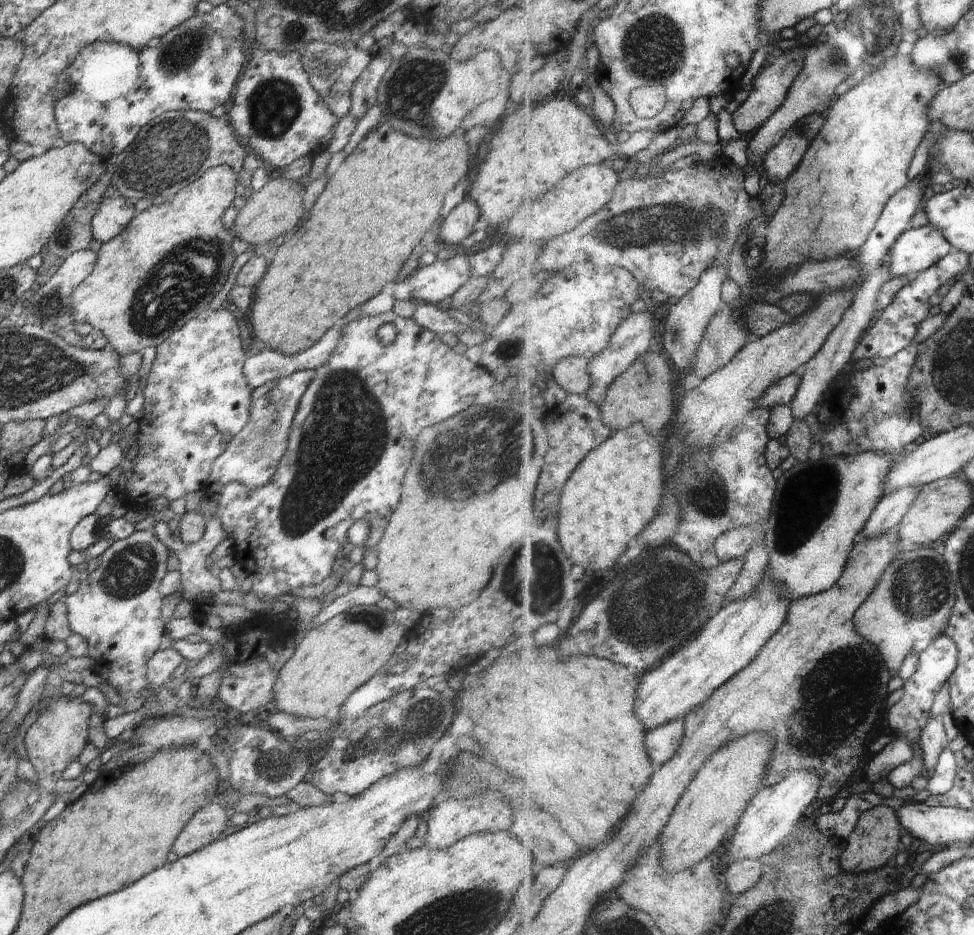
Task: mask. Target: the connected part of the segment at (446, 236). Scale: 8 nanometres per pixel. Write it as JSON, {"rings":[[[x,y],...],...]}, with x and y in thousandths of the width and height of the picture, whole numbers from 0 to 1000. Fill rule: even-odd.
{"rings":[[[482,211],[477,212],[476,216],[472,216],[452,240],[451,258],[458,263],[472,261],[485,250],[487,240],[491,235],[491,220]]]}

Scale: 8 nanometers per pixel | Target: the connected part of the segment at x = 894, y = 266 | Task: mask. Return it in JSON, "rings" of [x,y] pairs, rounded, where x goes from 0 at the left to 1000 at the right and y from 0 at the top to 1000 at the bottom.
{"rings":[[[956,240],[932,246],[916,265],[915,291],[918,296],[939,298],[978,267],[976,259]]]}

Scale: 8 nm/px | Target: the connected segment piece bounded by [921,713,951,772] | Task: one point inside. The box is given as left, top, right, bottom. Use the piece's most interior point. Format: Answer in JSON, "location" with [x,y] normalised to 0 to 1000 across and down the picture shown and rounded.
{"location":[960,791]}

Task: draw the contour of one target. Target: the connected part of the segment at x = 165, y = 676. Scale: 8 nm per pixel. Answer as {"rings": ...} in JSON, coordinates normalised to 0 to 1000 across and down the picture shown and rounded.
{"rings":[[[177,693],[162,695],[150,710],[150,728],[156,736],[166,739],[166,733],[179,723],[179,717],[188,707],[188,703]]]}

